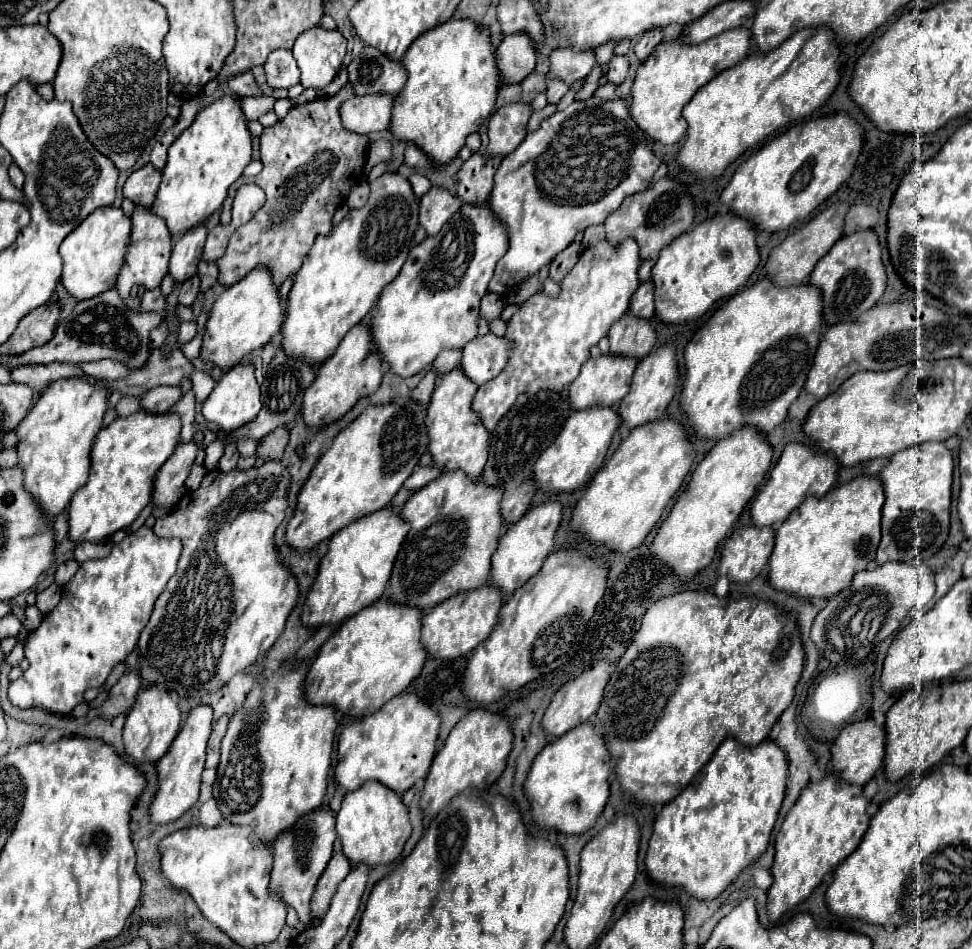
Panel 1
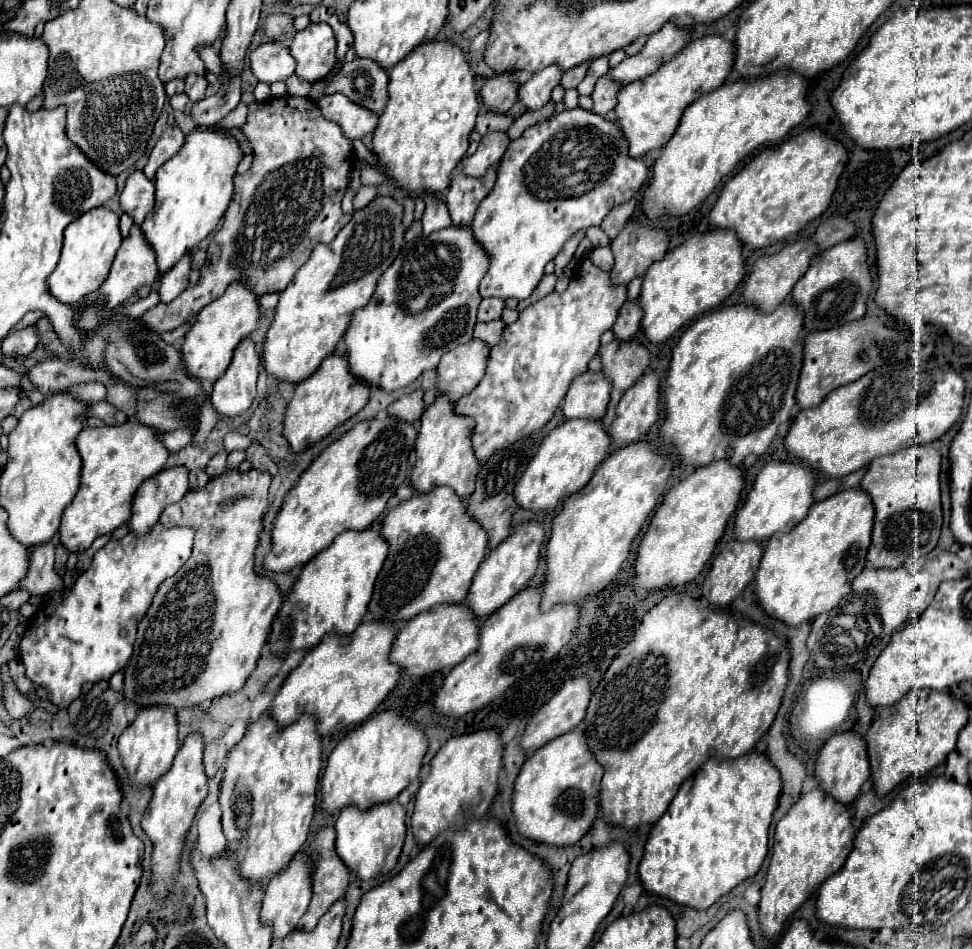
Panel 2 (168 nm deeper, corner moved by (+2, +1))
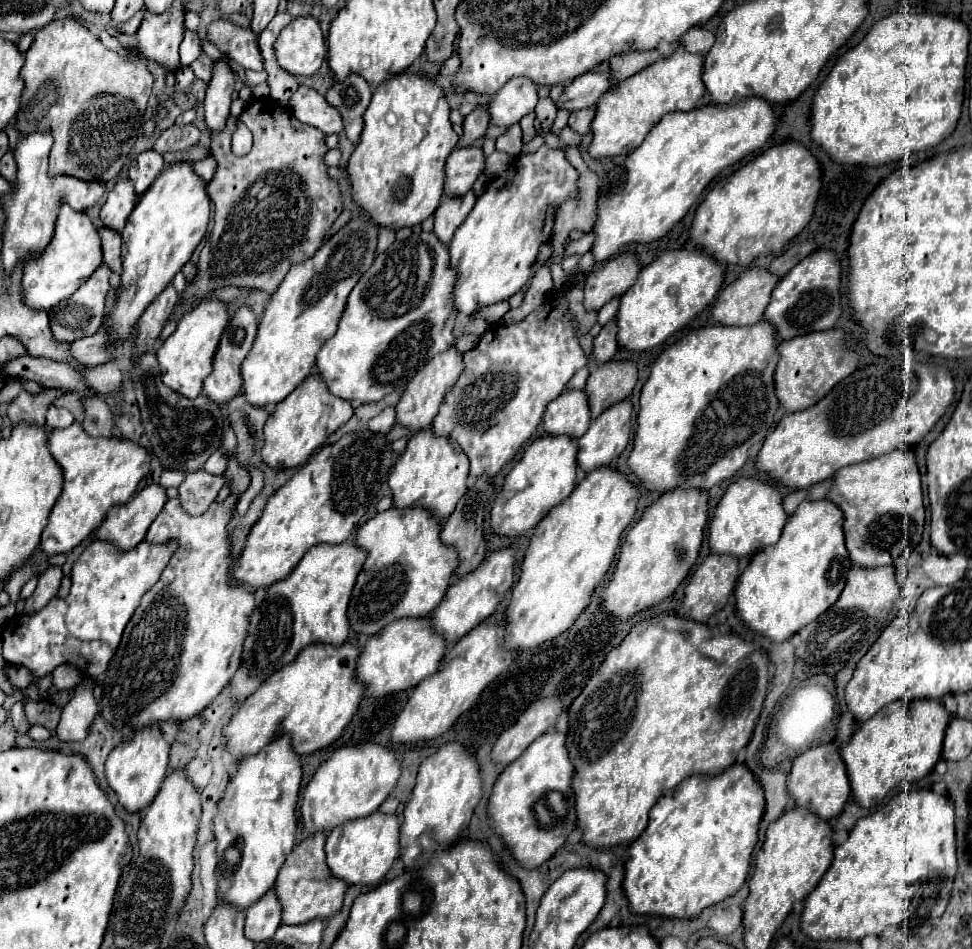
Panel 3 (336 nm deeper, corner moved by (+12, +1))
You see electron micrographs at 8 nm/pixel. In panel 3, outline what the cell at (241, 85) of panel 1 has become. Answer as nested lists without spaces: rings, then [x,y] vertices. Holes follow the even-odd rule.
[[[186,29],[184,31],[184,41],[180,45],[180,61],[182,65],[190,65],[194,59],[198,59],[198,55],[202,53],[202,47],[200,47],[200,39],[194,31]]]

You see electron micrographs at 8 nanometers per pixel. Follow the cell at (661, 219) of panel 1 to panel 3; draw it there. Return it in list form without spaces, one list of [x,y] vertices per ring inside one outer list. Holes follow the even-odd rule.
[[[622,253],[604,265],[596,267],[584,287],[584,307],[588,311],[602,309],[610,299],[622,295],[634,285],[634,279],[640,273],[640,265],[630,253]]]

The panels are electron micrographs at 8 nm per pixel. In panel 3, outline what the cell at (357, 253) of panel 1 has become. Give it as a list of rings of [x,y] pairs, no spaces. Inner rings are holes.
[[[354,215],[312,259],[288,271],[284,283],[272,295],[260,319],[254,347],[240,367],[242,391],[250,405],[266,407],[280,403],[312,373],[316,353],[336,331],[348,293],[374,263],[376,239],[378,227],[362,215]]]

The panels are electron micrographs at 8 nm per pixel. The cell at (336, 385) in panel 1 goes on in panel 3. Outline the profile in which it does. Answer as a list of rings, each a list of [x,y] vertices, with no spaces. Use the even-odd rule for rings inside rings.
[[[318,375],[308,377],[298,389],[294,389],[284,401],[276,405],[276,411],[264,425],[262,461],[272,469],[294,469],[304,465],[306,459],[324,445],[324,441],[352,417],[352,405],[334,397]]]

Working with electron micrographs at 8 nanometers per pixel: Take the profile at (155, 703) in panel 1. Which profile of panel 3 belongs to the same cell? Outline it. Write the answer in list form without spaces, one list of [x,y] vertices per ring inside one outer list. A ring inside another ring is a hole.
[[[144,727],[144,729],[136,731],[136,735],[128,743],[118,745],[110,753],[110,757],[106,761],[106,781],[116,791],[120,805],[128,813],[144,811],[158,795],[162,781],[166,777],[168,751],[170,751],[170,745],[162,739],[160,729],[158,727],[152,727],[152,729]]]

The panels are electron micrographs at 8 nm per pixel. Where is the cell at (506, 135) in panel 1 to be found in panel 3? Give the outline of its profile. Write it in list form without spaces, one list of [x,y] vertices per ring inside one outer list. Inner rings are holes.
[[[478,147],[456,149],[446,159],[446,179],[444,179],[444,195],[462,197],[466,195],[478,175],[484,169],[484,153]]]

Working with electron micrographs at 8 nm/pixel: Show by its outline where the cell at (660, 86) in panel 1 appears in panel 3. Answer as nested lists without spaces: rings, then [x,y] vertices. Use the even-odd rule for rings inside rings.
[[[680,45],[670,57],[656,61],[654,65],[642,69],[638,75],[616,83],[598,99],[596,115],[592,119],[594,139],[588,147],[588,155],[592,159],[616,157],[632,153],[648,135],[648,131],[666,115],[674,111],[692,111],[696,101],[704,95],[702,83],[702,67],[704,61],[696,53],[684,51]]]

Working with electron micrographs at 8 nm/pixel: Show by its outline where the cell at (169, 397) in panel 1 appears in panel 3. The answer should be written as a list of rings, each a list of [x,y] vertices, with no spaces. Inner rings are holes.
[[[68,393],[68,395],[62,395],[58,399],[54,399],[54,407],[66,407],[78,423],[82,423],[84,419],[84,409],[82,409],[82,401],[80,401],[80,395],[76,393]]]

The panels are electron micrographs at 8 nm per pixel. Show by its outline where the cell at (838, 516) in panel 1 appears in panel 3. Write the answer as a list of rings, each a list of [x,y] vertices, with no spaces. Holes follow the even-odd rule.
[[[828,499],[802,501],[786,521],[780,541],[756,553],[742,571],[734,589],[736,611],[752,631],[774,643],[786,641],[836,603],[848,571],[842,511]]]

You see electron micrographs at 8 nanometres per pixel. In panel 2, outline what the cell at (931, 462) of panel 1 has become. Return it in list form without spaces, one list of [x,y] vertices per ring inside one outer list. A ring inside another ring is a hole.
[[[938,445],[908,447],[894,455],[884,455],[868,465],[860,483],[876,505],[872,545],[868,549],[868,567],[896,569],[908,555],[928,555],[940,537],[942,505],[940,505],[940,465]]]

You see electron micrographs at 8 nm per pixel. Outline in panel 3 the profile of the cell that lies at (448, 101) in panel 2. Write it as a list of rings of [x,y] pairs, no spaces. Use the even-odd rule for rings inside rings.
[[[410,73],[388,79],[372,95],[364,131],[346,167],[352,201],[378,227],[398,231],[420,225],[442,199],[444,163],[456,143],[446,93],[434,81]]]

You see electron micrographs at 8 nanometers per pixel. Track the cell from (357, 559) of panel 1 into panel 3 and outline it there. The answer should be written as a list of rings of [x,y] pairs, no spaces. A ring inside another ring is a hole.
[[[344,541],[342,545],[316,545],[286,579],[270,585],[266,601],[262,601],[250,617],[242,651],[242,665],[248,669],[248,675],[264,681],[292,663],[304,647],[314,643],[340,647],[348,639],[350,625],[346,609],[364,561],[366,551],[352,541]]]

